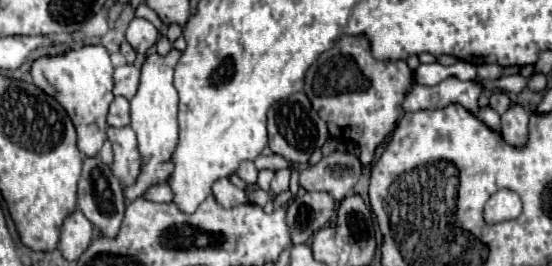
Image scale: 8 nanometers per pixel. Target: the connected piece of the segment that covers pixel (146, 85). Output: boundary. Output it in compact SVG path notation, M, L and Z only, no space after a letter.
M172 49L166 57L160 55L150 55L146 57L146 63L142 65L142 77L140 77L140 87L134 99L130 101L130 115L132 123L130 127L134 129L138 137L138 151L142 157L142 169L134 185L124 189L126 203L134 199L134 193L146 193L150 185L162 185L170 179L174 171L172 155L178 145L178 91L174 89L172 83L172 73L176 67L176 61L180 57L180 51Z

